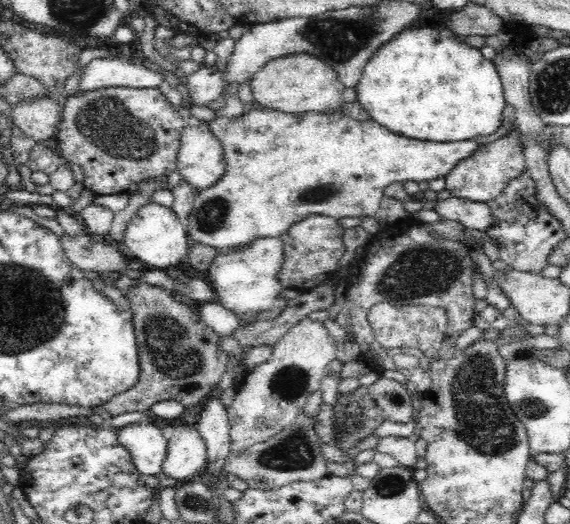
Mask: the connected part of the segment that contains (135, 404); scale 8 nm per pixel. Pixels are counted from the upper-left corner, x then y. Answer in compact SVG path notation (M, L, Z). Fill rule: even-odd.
M134 286L124 299L133 315L141 375L132 389L112 397L101 407L116 417L132 411L145 412L155 403L170 399L184 407L201 404L217 387L227 368L229 355L217 347L221 337L205 325L196 309L180 304L158 286Z

